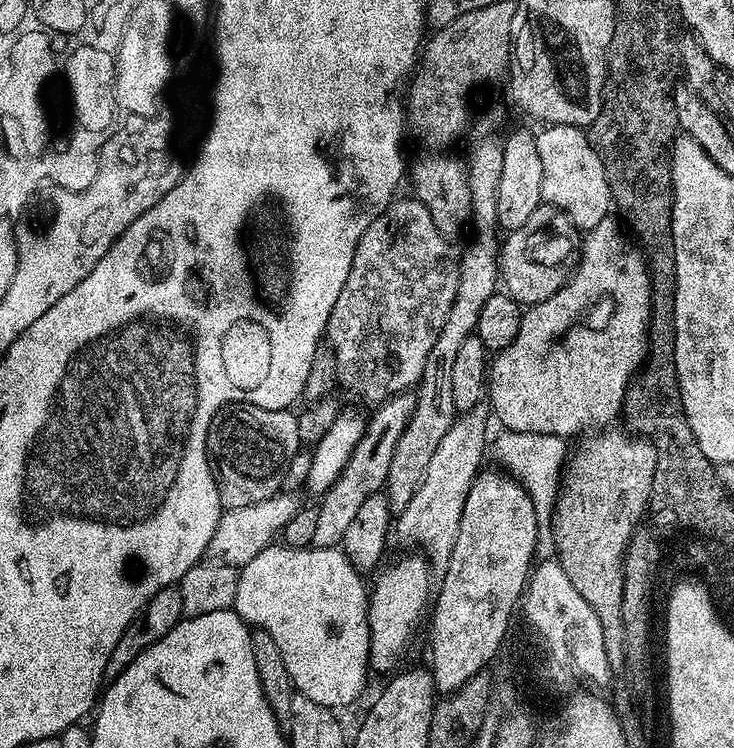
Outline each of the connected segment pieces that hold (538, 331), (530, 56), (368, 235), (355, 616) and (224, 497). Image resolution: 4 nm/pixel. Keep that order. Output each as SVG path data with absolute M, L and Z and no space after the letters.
M609 218L598 222L598 226L587 229L583 233L582 243L578 248L578 259L571 269L570 275L565 279L563 286L550 298L531 305L524 312L522 326L518 326L518 338L510 346L506 346L501 352L491 357L486 383L486 400L490 405L490 412L504 423L503 427L509 432L533 432L534 434L550 434L565 438L579 437L581 434L591 433L593 430L603 429L611 425L615 416L621 415L624 407L624 395L628 389L628 383L633 376L640 371L644 357L648 350L648 319L650 318L650 282L648 281L648 265L643 251L634 243L633 237L622 227L621 221Z
M521 27L514 36L514 55L507 77L508 96L528 116L541 120L541 125L565 124L587 130L595 120L597 105L583 99L571 100L560 89L560 80L556 77L556 68L544 49L544 40L532 28Z
M415 198L397 199L384 215L379 216L362 234L354 250L350 274L338 302L328 319L326 344L332 347L336 359L336 376L352 392L357 392L372 406L379 406L391 396L415 389L419 385L426 358L438 334L442 334L442 322L454 306L454 294L458 294L460 265L457 253L452 253L449 237L434 226L430 210Z
M278 542L239 569L233 611L251 627L264 628L282 653L297 693L320 706L341 710L354 703L366 682L369 665L368 590L359 572L339 547L290 547Z
M233 402L220 409L208 423L207 450L214 461L216 485L220 491L220 502L225 509L250 506L262 502L281 491L280 483L289 462L301 451L298 434L297 413L292 410L274 410L253 404Z

